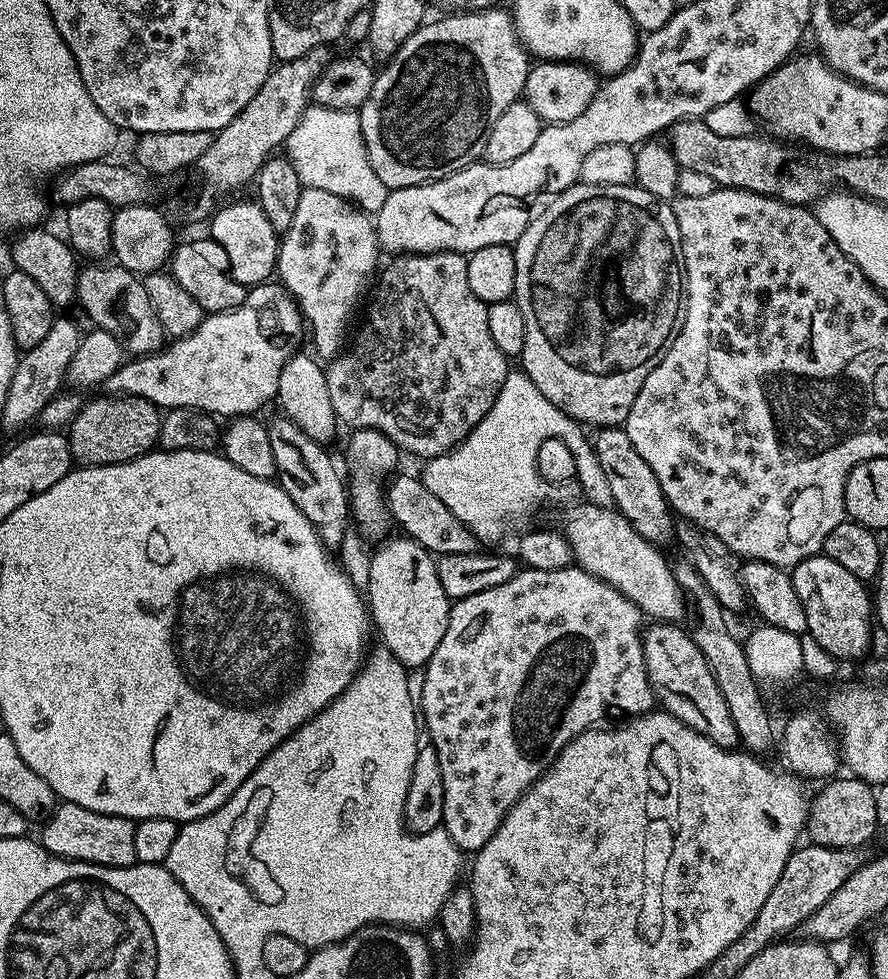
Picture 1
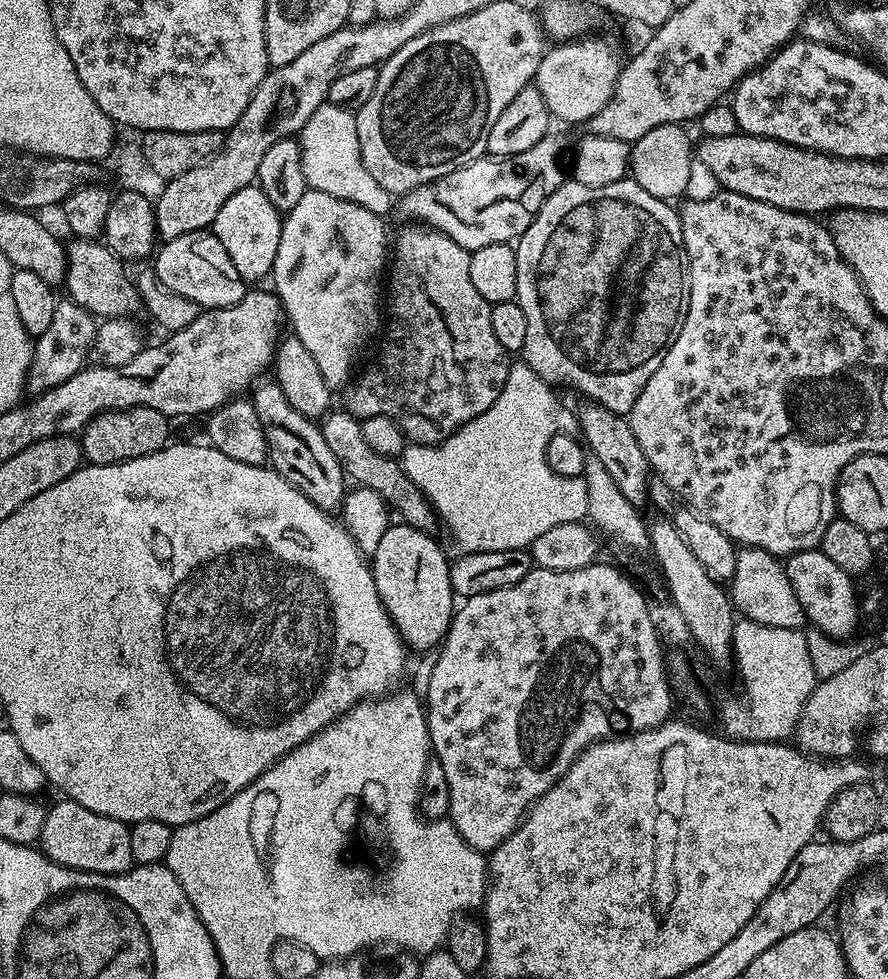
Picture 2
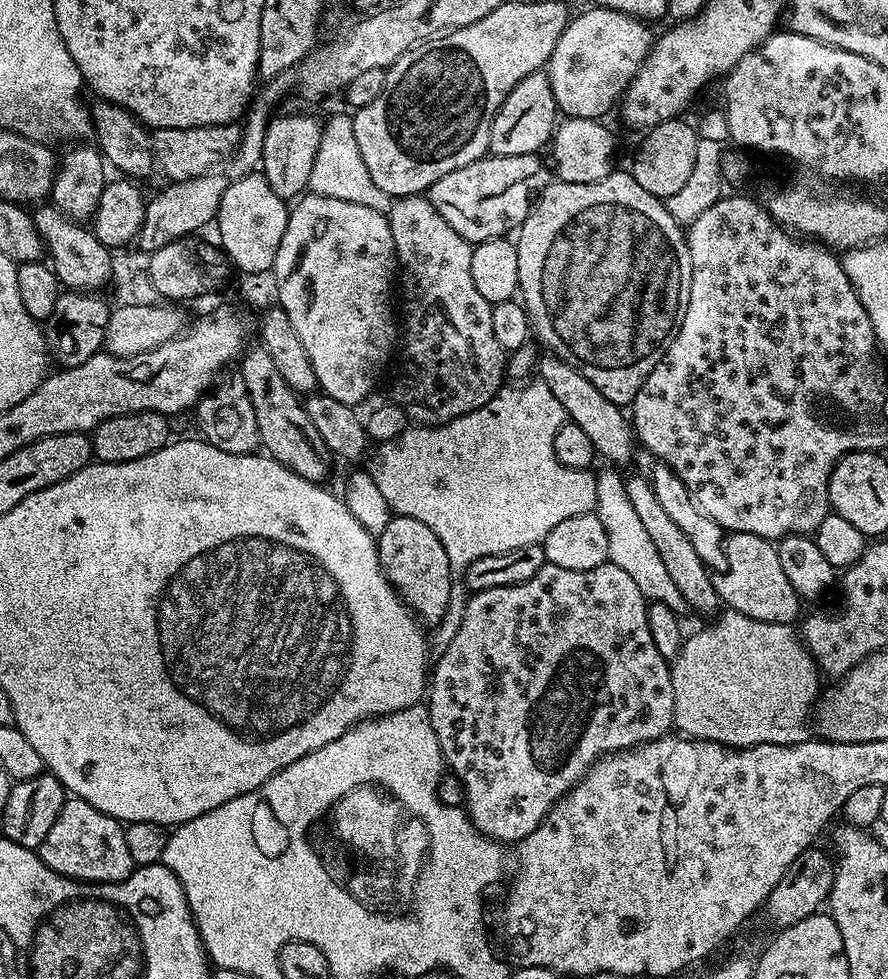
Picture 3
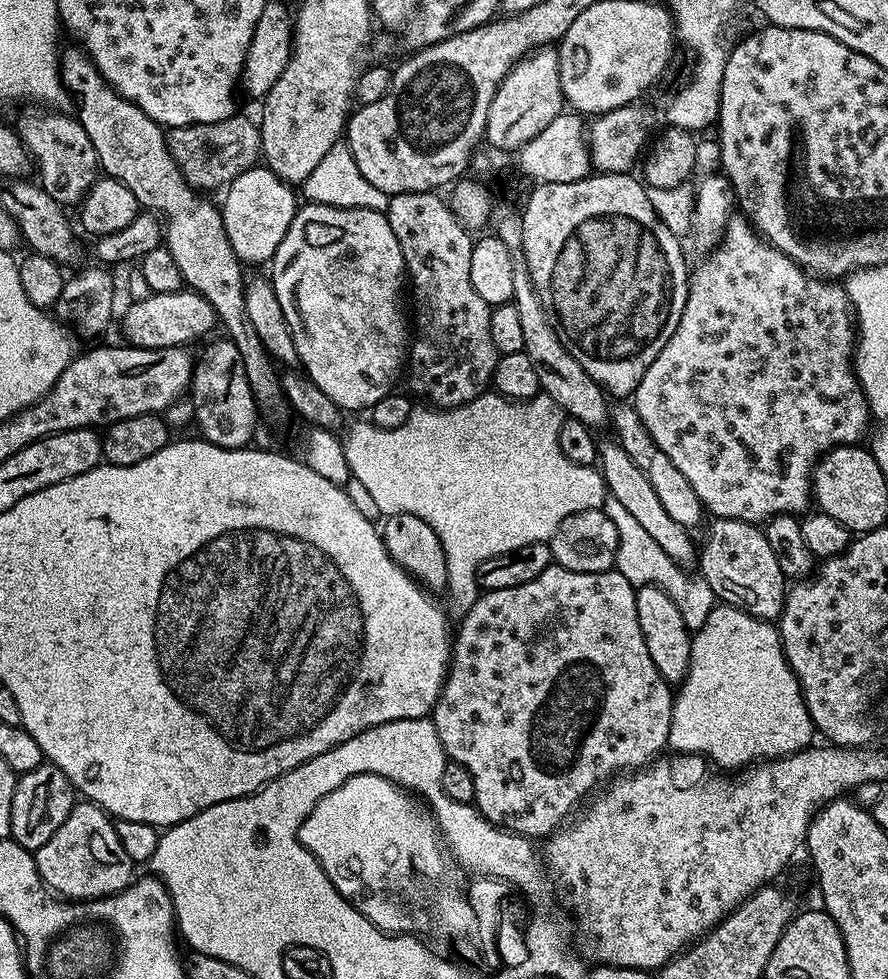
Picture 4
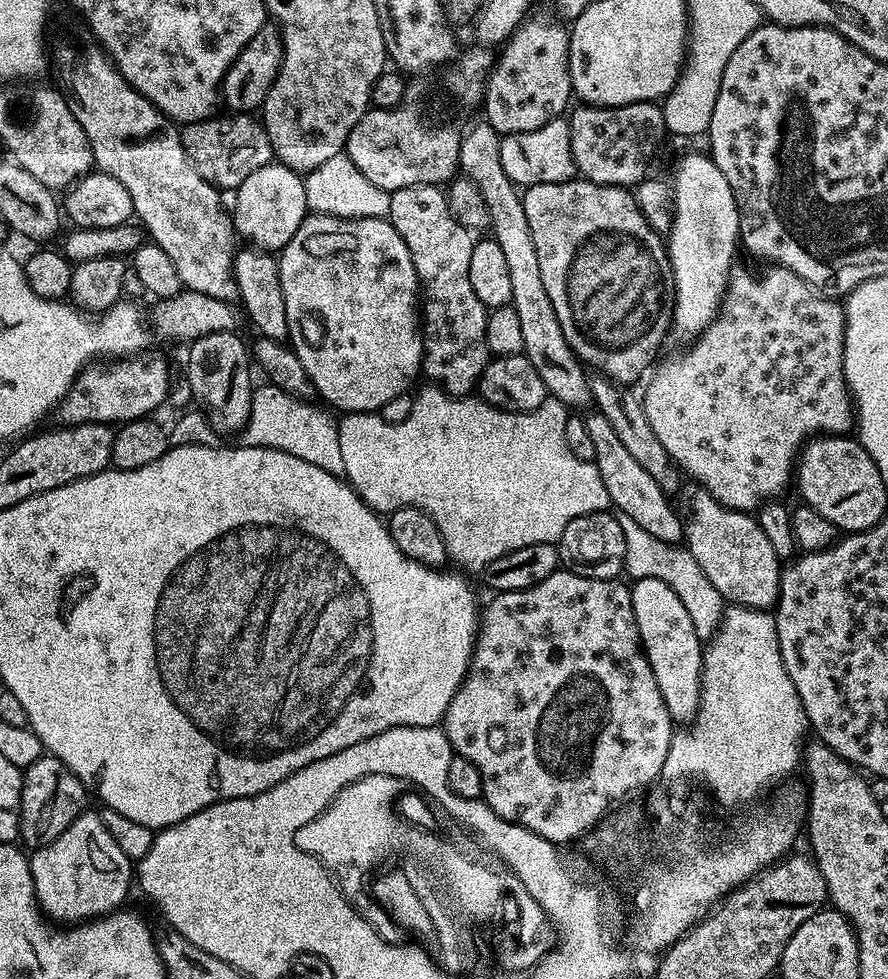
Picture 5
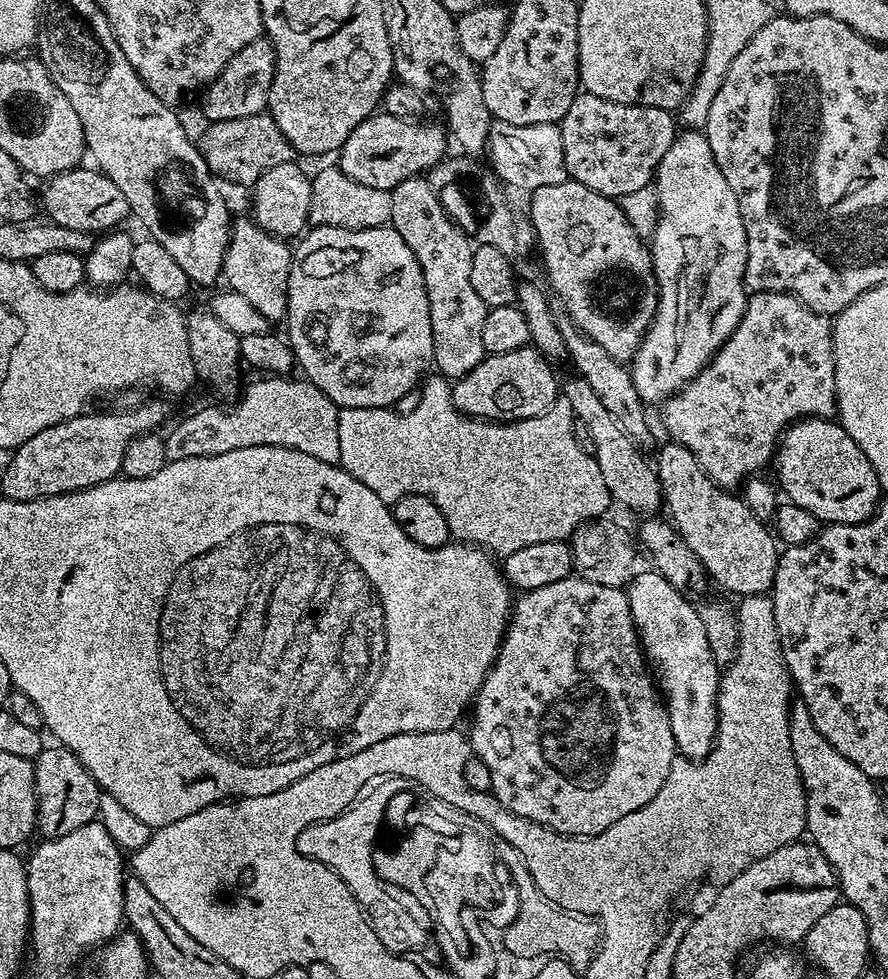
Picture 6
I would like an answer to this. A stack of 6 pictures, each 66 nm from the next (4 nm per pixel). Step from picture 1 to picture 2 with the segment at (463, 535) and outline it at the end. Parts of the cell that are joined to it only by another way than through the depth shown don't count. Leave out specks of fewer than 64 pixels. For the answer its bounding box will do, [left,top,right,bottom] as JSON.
[318,410,438,534]

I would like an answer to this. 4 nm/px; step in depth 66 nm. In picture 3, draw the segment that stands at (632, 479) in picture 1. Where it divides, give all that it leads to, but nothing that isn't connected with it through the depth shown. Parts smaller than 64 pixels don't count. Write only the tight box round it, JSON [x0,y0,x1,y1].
[538,354,638,466]

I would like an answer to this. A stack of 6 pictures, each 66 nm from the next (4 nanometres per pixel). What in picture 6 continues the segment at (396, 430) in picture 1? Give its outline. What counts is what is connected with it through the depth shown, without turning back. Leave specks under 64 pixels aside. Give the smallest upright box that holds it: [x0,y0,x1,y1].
[390,175,489,382]

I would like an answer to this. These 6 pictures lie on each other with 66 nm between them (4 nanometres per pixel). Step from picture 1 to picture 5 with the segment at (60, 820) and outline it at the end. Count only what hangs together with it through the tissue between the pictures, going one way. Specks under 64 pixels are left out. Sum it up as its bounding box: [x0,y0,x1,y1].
[30,810,134,926]

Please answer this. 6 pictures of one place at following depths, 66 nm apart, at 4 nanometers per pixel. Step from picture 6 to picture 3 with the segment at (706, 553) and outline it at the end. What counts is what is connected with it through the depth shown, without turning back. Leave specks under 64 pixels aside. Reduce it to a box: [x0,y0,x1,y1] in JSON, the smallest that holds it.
[712,532,802,626]

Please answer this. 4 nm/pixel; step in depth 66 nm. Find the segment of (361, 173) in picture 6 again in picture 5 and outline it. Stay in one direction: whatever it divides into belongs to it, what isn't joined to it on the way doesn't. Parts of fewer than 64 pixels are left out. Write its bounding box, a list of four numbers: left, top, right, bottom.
[346,55,490,193]

